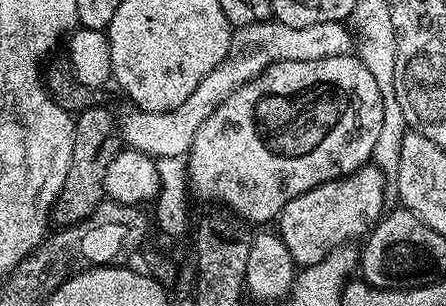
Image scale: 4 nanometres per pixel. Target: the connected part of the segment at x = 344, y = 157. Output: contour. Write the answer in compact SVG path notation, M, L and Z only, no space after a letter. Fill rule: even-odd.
M359 57L279 61L266 67L250 83L238 87L198 127L186 158L186 180L195 196L197 193L204 201L217 201L217 206L227 207L249 226L264 227L267 221L279 218L290 199L298 199L298 195L322 183L350 175L369 164L380 132L382 91L378 91L378 82Z

